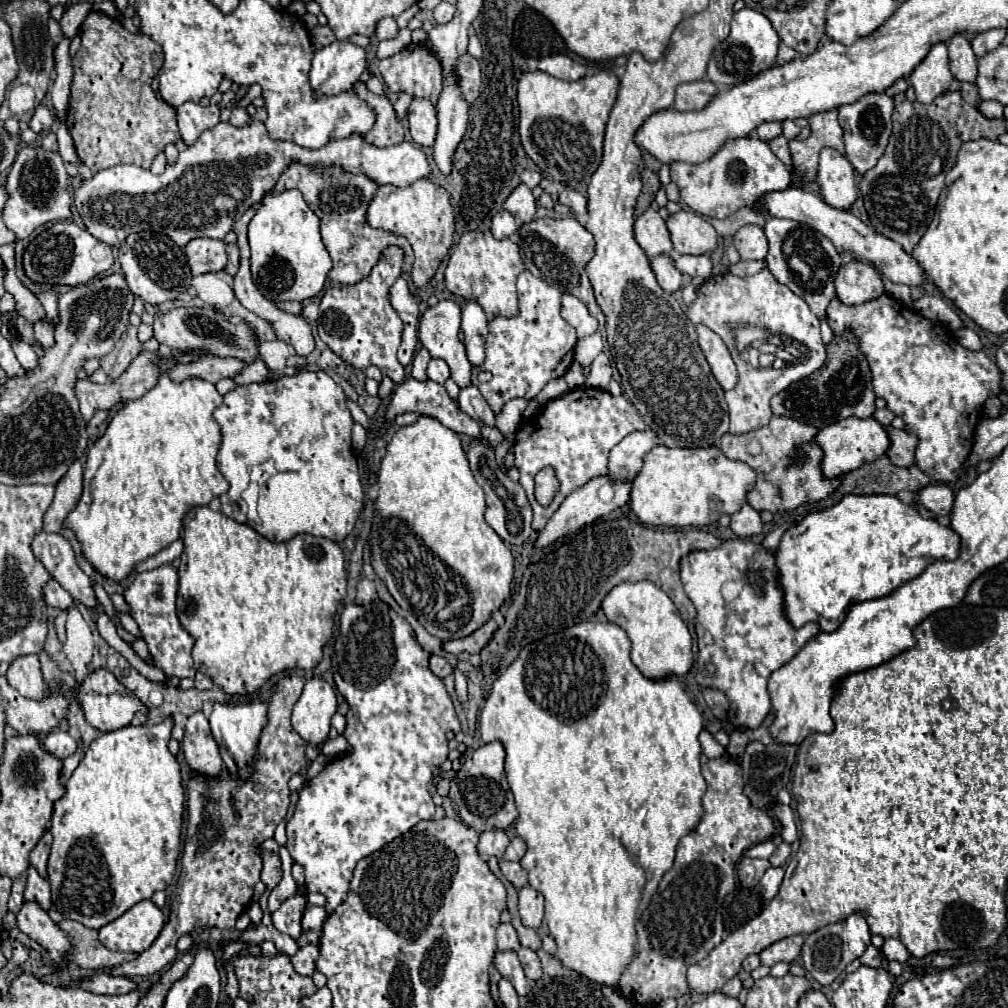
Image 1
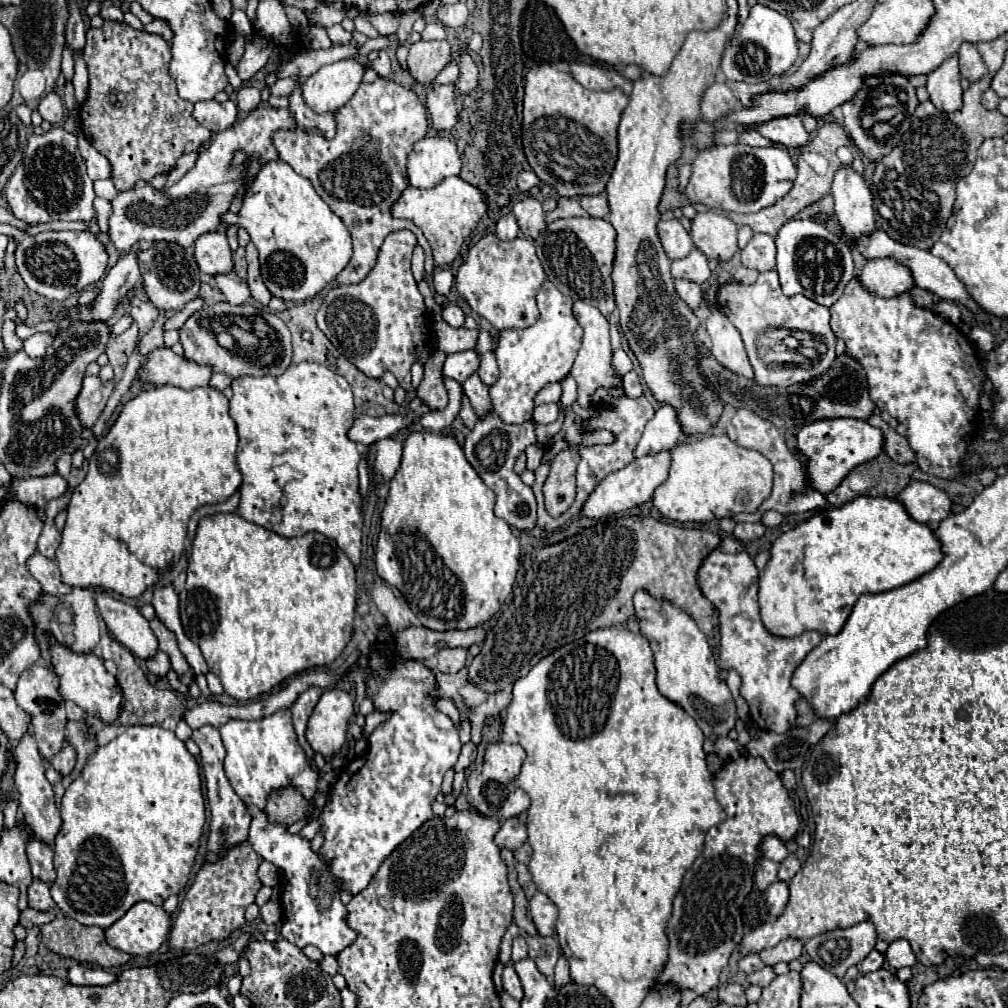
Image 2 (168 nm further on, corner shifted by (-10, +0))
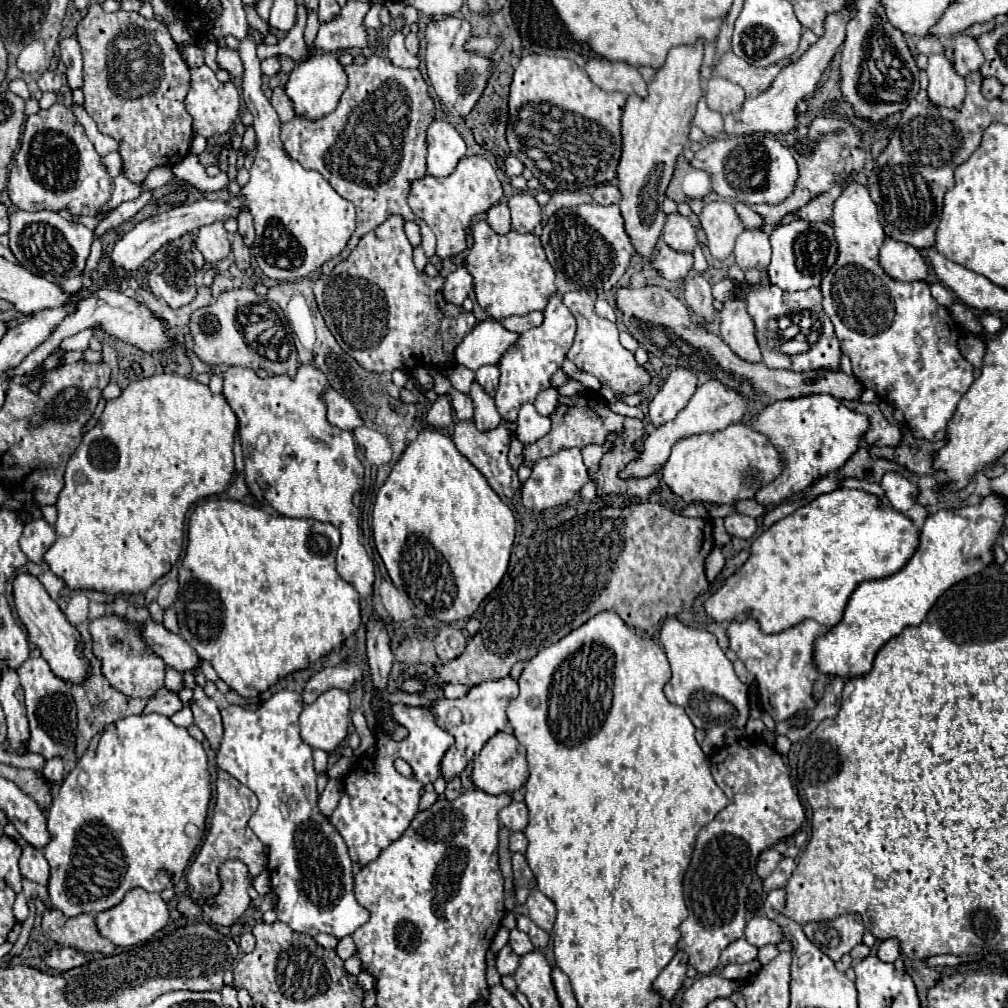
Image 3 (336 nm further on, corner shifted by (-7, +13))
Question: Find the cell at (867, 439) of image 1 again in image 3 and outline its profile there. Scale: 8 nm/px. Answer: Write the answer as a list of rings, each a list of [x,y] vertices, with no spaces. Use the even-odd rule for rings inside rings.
[[[813,394],[793,402],[775,402],[773,406],[763,408],[761,414],[751,416],[751,426],[771,440],[785,464],[781,476],[755,494],[755,500],[763,506],[777,506],[793,494],[801,494],[819,478],[837,472],[859,448],[863,434],[871,424],[865,414],[849,410],[841,400],[825,394]]]

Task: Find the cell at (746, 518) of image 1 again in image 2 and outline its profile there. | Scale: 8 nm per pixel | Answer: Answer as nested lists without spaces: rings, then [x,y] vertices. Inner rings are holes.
[[[736,523],[734,527],[734,537],[742,543],[746,541],[754,541],[758,537],[762,537],[766,531],[766,527],[762,523]]]

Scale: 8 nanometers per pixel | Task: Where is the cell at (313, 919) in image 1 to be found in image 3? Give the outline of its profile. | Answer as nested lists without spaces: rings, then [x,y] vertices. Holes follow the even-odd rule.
[[[279,690],[267,702],[263,702],[255,712],[241,706],[227,706],[221,710],[225,736],[217,752],[217,766],[245,784],[259,798],[259,808],[251,816],[249,826],[253,834],[263,842],[269,854],[269,874],[273,892],[277,894],[277,918],[285,922],[291,930],[315,936],[319,932],[331,934],[335,938],[351,936],[359,926],[369,920],[369,912],[361,908],[353,896],[353,872],[347,846],[331,826],[331,822],[319,814],[317,808],[317,786],[315,770],[311,758],[311,746],[299,736],[299,714],[303,710],[301,694]]]

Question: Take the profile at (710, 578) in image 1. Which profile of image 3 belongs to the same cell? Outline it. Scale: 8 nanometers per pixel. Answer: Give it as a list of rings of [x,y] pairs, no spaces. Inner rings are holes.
[[[749,616],[743,622],[739,620],[729,622],[727,626],[729,648],[737,654],[739,660],[743,660],[745,668],[755,676],[761,706],[773,720],[785,720],[799,710],[815,706],[811,688],[819,672],[813,666],[813,642],[817,636],[825,632],[827,628],[815,620],[803,620],[779,634],[763,634],[753,616]]]

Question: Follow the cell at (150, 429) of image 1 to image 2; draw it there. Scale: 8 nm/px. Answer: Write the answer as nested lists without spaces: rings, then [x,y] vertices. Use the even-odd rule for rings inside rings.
[[[162,385],[162,387],[142,391],[134,399],[130,399],[122,407],[116,423],[110,427],[110,431],[98,441],[98,447],[88,461],[90,463],[88,475],[74,489],[70,503],[66,507],[68,519],[66,519],[66,527],[62,531],[62,543],[56,551],[56,561],[62,571],[62,583],[66,583],[70,587],[100,587],[104,591],[114,591],[124,597],[140,597],[148,587],[156,585],[160,581],[160,573],[168,571],[172,567],[172,563],[178,559],[180,551],[184,551],[188,521],[190,521],[192,513],[202,505],[222,503],[234,491],[238,491],[238,487],[242,483],[242,475],[240,475],[240,469],[236,467],[236,447],[238,447],[238,433],[236,433],[236,423],[228,415],[228,399],[220,391],[216,391],[208,385],[190,389],[190,391],[180,389],[180,387],[172,387],[172,385]]]

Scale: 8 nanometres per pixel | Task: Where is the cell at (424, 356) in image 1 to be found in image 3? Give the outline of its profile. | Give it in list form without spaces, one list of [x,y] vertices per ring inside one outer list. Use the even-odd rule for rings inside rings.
[[[445,394],[437,396],[433,408],[427,414],[427,420],[435,428],[443,428],[443,426],[451,424],[451,402],[449,402],[449,398]]]

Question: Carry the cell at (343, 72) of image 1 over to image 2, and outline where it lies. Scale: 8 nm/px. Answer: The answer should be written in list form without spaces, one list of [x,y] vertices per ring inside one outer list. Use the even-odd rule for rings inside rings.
[[[344,59],[320,67],[302,83],[302,97],[316,113],[334,113],[356,93],[364,75],[364,65],[356,59]]]

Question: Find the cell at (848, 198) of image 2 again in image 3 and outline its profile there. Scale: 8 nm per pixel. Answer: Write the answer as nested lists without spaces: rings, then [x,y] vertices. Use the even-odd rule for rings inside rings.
[[[849,180],[843,184],[843,192],[841,196],[835,200],[835,210],[833,210],[833,228],[835,228],[835,238],[837,238],[837,244],[839,244],[839,256],[837,256],[837,262],[833,266],[833,270],[829,270],[829,274],[823,278],[821,282],[821,292],[823,292],[823,310],[825,314],[831,318],[833,326],[835,326],[835,334],[839,338],[839,344],[841,344],[841,350],[851,358],[851,364],[853,364],[853,374],[855,378],[863,384],[863,388],[871,388],[879,394],[881,400],[889,402],[893,408],[901,410],[905,414],[905,424],[909,428],[909,432],[915,436],[915,438],[923,438],[923,440],[929,440],[929,442],[937,442],[937,440],[943,440],[947,438],[947,422],[951,420],[951,416],[955,414],[955,408],[957,408],[957,402],[961,400],[961,396],[969,390],[969,386],[973,384],[973,366],[963,358],[963,354],[959,352],[959,338],[961,338],[961,328],[953,322],[951,314],[947,308],[939,306],[933,296],[929,294],[929,284],[927,282],[897,282],[897,280],[891,280],[881,266],[877,266],[877,256],[879,256],[879,246],[883,244],[885,240],[885,232],[883,232],[883,226],[879,222],[879,212],[877,212],[877,206],[875,202],[871,200],[869,196],[869,190],[867,186],[855,182],[855,180]]]

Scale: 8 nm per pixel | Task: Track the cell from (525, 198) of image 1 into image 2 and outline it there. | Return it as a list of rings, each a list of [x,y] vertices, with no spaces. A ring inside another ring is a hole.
[[[526,197],[526,199],[518,201],[514,205],[512,213],[518,219],[518,227],[524,237],[536,239],[536,235],[540,235],[540,231],[544,231],[544,227],[546,227],[544,209],[542,209],[540,201],[534,197]]]

